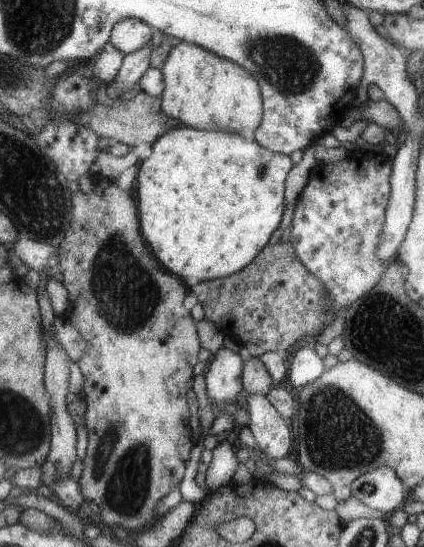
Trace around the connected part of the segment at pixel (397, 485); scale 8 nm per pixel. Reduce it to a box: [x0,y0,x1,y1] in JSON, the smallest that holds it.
[351,467,408,513]

